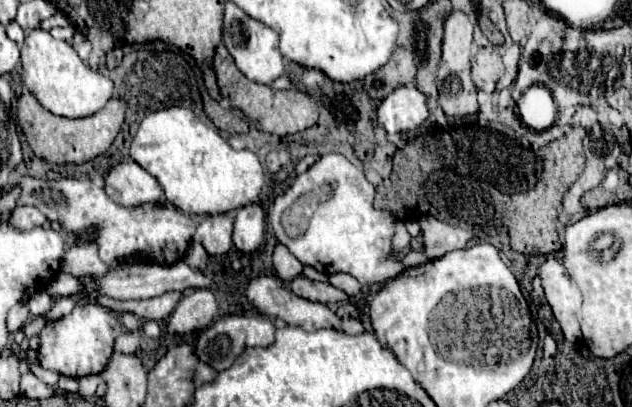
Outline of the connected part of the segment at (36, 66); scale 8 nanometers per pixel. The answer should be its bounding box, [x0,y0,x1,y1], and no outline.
[21,30,113,118]

